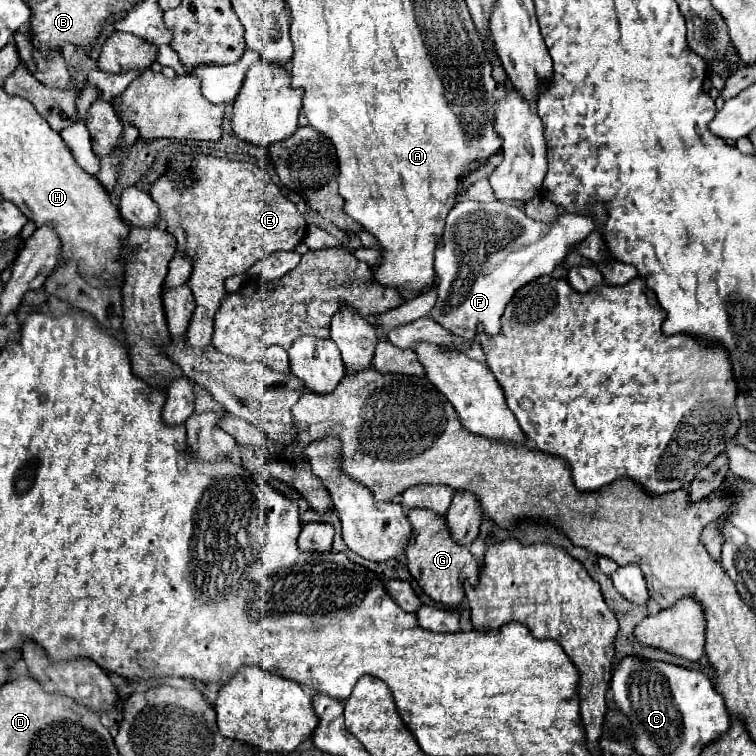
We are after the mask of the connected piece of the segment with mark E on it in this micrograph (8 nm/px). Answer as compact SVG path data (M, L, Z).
M178 151L168 159L166 173L152 183L150 197L158 205L162 205L160 219L178 241L176 253L192 259L194 269L188 279L188 287L192 289L196 309L192 313L188 333L186 333L190 347L204 347L212 339L214 315L228 295L224 289L224 281L228 277L246 273L256 261L268 257L278 249L280 251L294 249L306 237L306 221L304 221L304 215L298 211L296 203L290 201L280 191L280 187L270 179L270 175L254 163Z

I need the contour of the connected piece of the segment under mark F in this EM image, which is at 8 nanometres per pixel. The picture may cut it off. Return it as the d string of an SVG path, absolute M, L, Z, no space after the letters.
M458 201L452 211L446 217L442 239L436 247L436 259L434 259L434 271L438 277L438 301L430 313L430 317L440 323L444 329L464 337L472 339L476 335L478 323L484 325L484 331L494 335L500 331L500 317L504 313L506 303L512 299L514 291L526 285L528 281L550 275L556 265L564 261L570 247L578 241L582 241L590 231L596 229L596 223L578 213L564 213L558 217L554 225L538 223L530 219L522 209L518 209L512 203L504 201Z

